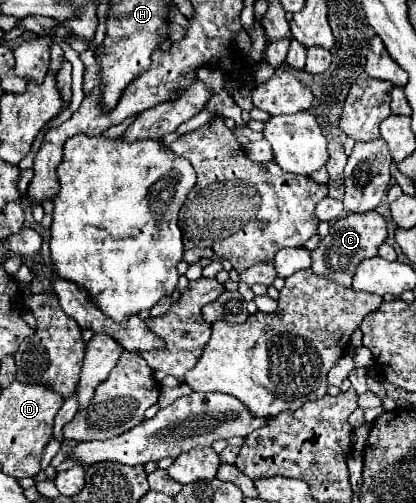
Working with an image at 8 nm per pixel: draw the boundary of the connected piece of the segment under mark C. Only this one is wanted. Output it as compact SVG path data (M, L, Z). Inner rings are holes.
M361 212L361 214L347 214L331 224L329 234L319 242L319 246L311 252L311 270L317 276L329 278L345 288L351 286L355 268L365 260L377 256L379 246L387 238L387 222L377 212Z

